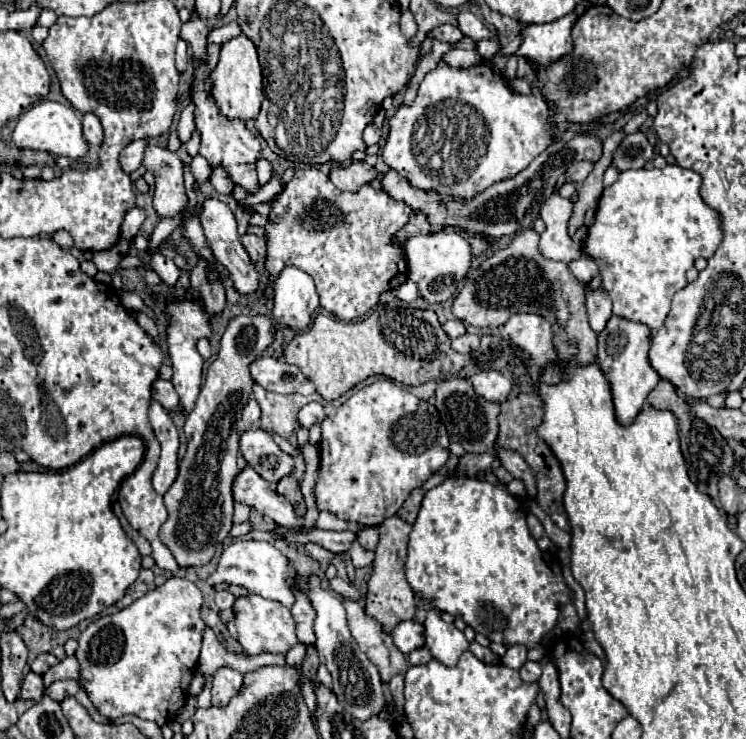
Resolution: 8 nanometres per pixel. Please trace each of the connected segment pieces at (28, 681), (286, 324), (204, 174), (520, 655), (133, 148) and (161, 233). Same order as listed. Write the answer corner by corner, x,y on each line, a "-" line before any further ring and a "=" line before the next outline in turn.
29,672
23,680
23,686
21,686
21,698
25,700
35,700
39,702
41,696
45,692
45,686
43,686
43,678
35,672
=
285,268
275,282
273,318
283,328
307,330
313,312
319,308
319,296
315,292
313,278
299,268
=
197,154
197,156
193,156
191,172
193,172
195,180
197,180
195,188
199,188
199,184
205,182
205,180
209,178
209,174
211,174
211,166
209,166
209,162
205,162
205,158
201,158
201,154
=
521,644
509,646
505,656
501,656
501,664
509,666
509,668
515,668
515,670
519,670
525,662
527,662
527,648
521,646
=
135,140
127,148
123,148
123,152
121,152
121,168
127,174
133,172
133,170
137,170
141,166
145,146
147,146
147,140
=
167,218
167,220
161,220
161,222
157,224
157,228
155,228
155,232
153,232
151,238
149,238
149,246
151,246
151,248
157,248
157,246
177,228
177,224
181,224
181,218

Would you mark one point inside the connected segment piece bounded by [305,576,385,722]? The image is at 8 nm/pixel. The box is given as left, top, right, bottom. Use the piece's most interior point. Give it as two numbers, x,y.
356,683

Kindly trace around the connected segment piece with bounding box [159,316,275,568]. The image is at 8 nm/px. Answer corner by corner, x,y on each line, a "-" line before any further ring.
267,316
233,318
221,338
221,352
209,366
197,404
187,416
183,428
187,436
187,452
179,462
177,480
163,496
169,518
159,530
161,542
171,550
181,568
207,564
231,530
231,484
237,476
239,438
261,418
259,404
253,398
255,382
249,374
249,366
271,344
273,332
273,324

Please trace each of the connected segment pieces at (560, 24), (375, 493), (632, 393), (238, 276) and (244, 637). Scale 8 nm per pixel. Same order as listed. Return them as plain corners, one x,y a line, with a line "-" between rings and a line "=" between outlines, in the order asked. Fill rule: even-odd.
585,2
579,4
577,10
573,10
571,14
549,22
549,24
529,24
523,26
519,30
519,34
523,34
523,44
517,50
519,56
525,56
541,66
547,66
551,62
555,62
557,58
563,58
565,54
569,54
573,50
573,40
571,40
571,28
573,22
577,20
577,12
581,12
581,8
585,8
=
381,378
359,388
335,410
335,414
321,422
321,432
321,466
315,486
317,506
319,510
335,514
339,520
361,526
379,526
383,520
395,516
411,490
419,488
449,458
449,436
437,408
409,394
389,378
=
611,316
605,330
599,334
597,362
609,380
619,424
631,424
635,420
635,416
643,408
649,392
659,382
659,374
653,370
653,366
649,366
649,356
647,356
649,346
651,346
649,326
645,326
641,322
629,322
627,318
=
207,198
203,204
201,204
201,210
199,210
199,220
201,220
201,226
203,226
203,232
205,232
205,238
213,250
213,256
217,258
217,262
221,266
225,266
229,270
229,276
233,278
233,284
239,292
243,294
251,294
257,290
257,284
259,284
259,274
255,272
255,266
251,264
251,258
249,254
245,252
245,248
241,246
239,242
239,236
237,236
237,222
235,222
235,216
233,212
229,210
229,206
217,198
=
249,592
247,596
235,598
233,604
233,620
227,624
227,630
237,642
245,648
247,654
261,654
261,652
287,652
299,640
295,636
295,620
289,608
281,606
279,602
265,600
259,594

